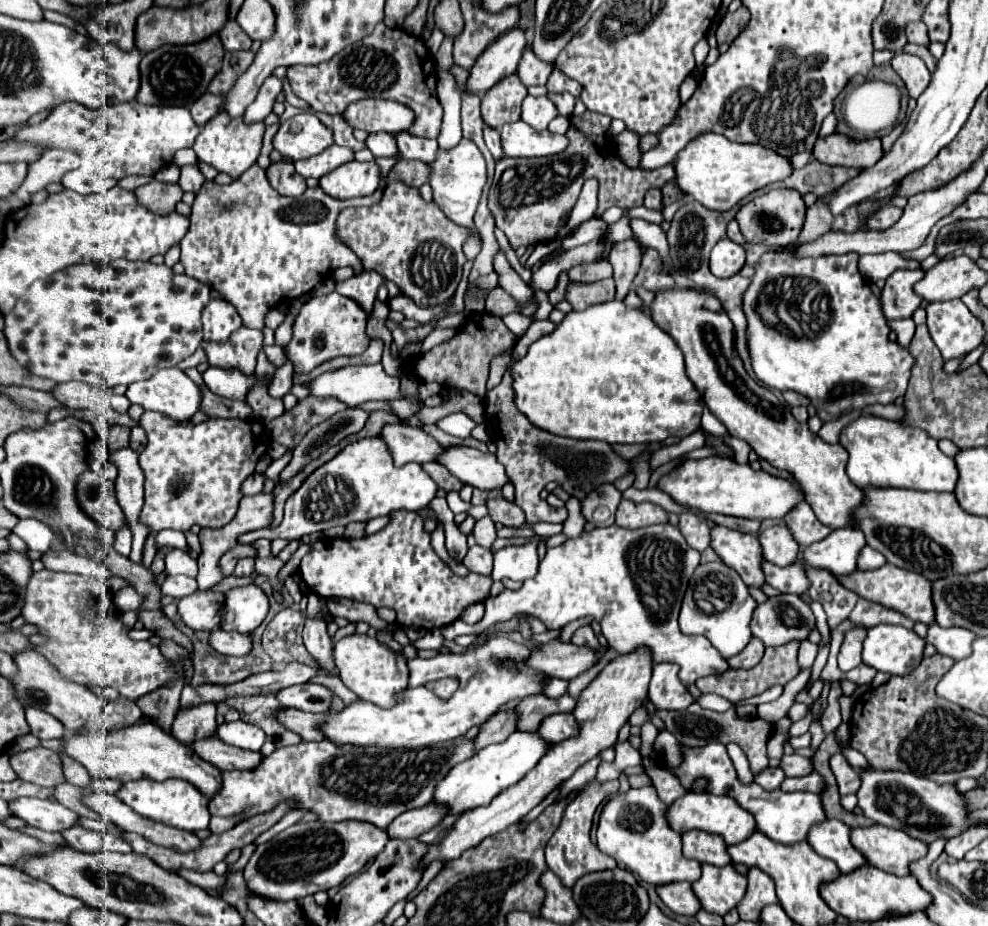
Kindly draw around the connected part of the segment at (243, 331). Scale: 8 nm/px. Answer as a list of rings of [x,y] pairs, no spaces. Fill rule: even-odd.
[[[239,328],[225,342],[203,340],[203,350],[211,366],[241,368],[241,372],[255,370],[255,358],[263,348],[263,332],[253,328]]]

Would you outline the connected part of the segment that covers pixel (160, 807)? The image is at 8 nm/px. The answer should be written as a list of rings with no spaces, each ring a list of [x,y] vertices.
[[[131,780],[131,782],[125,782],[115,792],[115,796],[123,804],[133,808],[133,812],[137,812],[153,822],[161,822],[165,826],[179,828],[179,830],[191,830],[191,832],[209,828],[209,820],[211,820],[211,814],[207,810],[209,802],[205,800],[205,796],[197,794],[193,784],[185,784],[185,780],[165,780],[165,782]]]

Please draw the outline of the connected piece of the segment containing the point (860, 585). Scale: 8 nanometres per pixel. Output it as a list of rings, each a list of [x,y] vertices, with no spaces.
[[[885,564],[877,570],[855,570],[851,576],[839,578],[841,584],[845,584],[849,590],[857,592],[861,598],[877,602],[885,608],[891,608],[903,616],[907,616],[913,622],[923,622],[923,624],[933,624],[935,622],[935,604],[931,598],[931,582],[925,580],[925,576],[909,570],[901,570],[893,564]]]

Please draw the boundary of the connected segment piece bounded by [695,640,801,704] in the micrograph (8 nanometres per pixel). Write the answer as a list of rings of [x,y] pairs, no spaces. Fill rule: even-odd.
[[[791,640],[783,646],[769,646],[765,648],[765,656],[761,658],[761,662],[749,670],[745,668],[729,668],[721,674],[711,674],[711,676],[705,676],[701,680],[695,682],[695,686],[707,694],[707,692],[713,692],[713,694],[719,694],[723,698],[727,698],[729,702],[743,702],[755,694],[761,694],[765,692],[767,688],[775,686],[775,684],[781,684],[785,686],[789,680],[793,680],[797,674],[799,674],[799,666],[797,666],[797,650],[799,650],[799,640]]]

